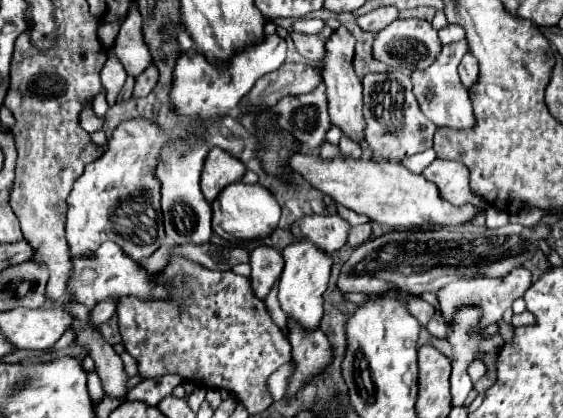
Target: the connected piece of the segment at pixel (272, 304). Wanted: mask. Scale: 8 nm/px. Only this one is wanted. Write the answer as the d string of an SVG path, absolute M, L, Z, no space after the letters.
M273 287L273 289L269 291L269 295L265 297L265 305L267 305L267 311L269 311L273 323L277 323L277 325L283 329L283 327L287 325L287 319L285 319L285 315L283 315L281 307L279 307L279 301L277 301L277 287Z

